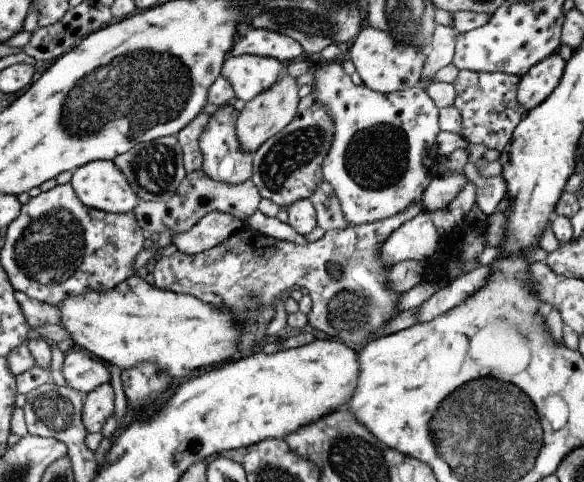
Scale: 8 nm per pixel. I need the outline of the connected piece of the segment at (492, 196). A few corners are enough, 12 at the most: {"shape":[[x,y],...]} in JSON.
{"shape":[[468,162],[463,174],[476,186],[476,205],[487,217],[506,196],[501,176],[486,178]]}

